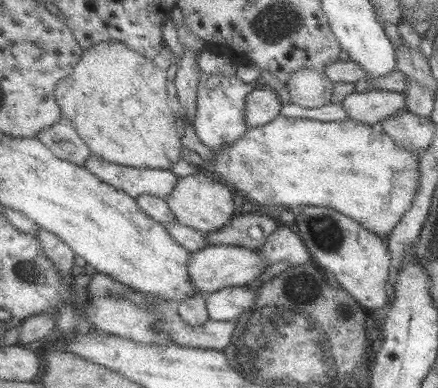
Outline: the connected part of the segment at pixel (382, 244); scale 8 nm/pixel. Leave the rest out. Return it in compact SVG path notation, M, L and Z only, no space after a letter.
M301 205L295 218L295 229L305 247L308 247L310 262L322 271L331 271L340 288L347 291L357 304L367 311L385 310L385 280L389 267L389 252L386 239L365 230L349 216L327 207Z

